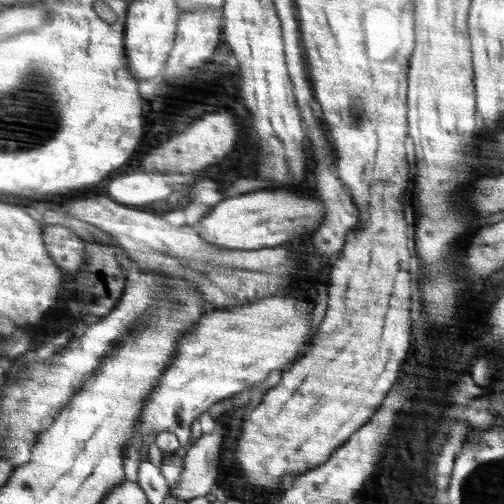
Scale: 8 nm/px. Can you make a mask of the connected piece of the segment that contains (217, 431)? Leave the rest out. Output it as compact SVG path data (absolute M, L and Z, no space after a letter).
M217 424L214 430L204 433L187 449L180 479L174 487L170 487L169 495L176 496L178 502L206 496L217 487L215 481L225 429L222 424Z

